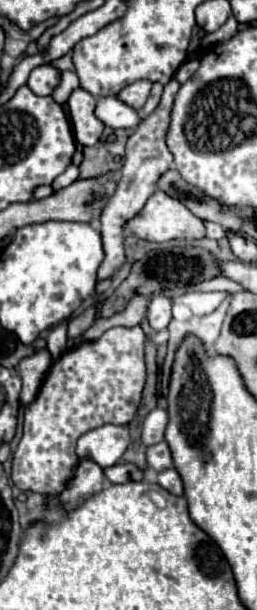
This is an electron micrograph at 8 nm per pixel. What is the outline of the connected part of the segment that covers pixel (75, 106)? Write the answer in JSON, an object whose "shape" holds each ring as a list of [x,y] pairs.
{"shape":[[[84,89],[72,91],[68,99],[68,111],[74,127],[74,137],[84,147],[96,145],[104,129],[104,123],[94,115],[94,107],[96,107],[94,95],[90,95]]]}

